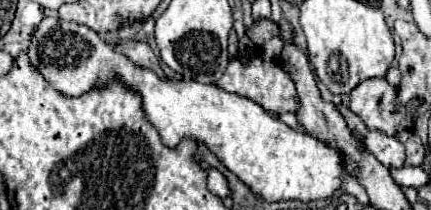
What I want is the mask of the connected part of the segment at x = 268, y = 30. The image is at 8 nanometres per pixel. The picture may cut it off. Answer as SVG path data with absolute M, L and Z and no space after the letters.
M260 19L252 24L247 29L247 35L251 37L253 43L257 45L263 45L265 41L269 41L271 37L281 37L283 39L283 33L279 29L279 25L275 25L270 19Z

